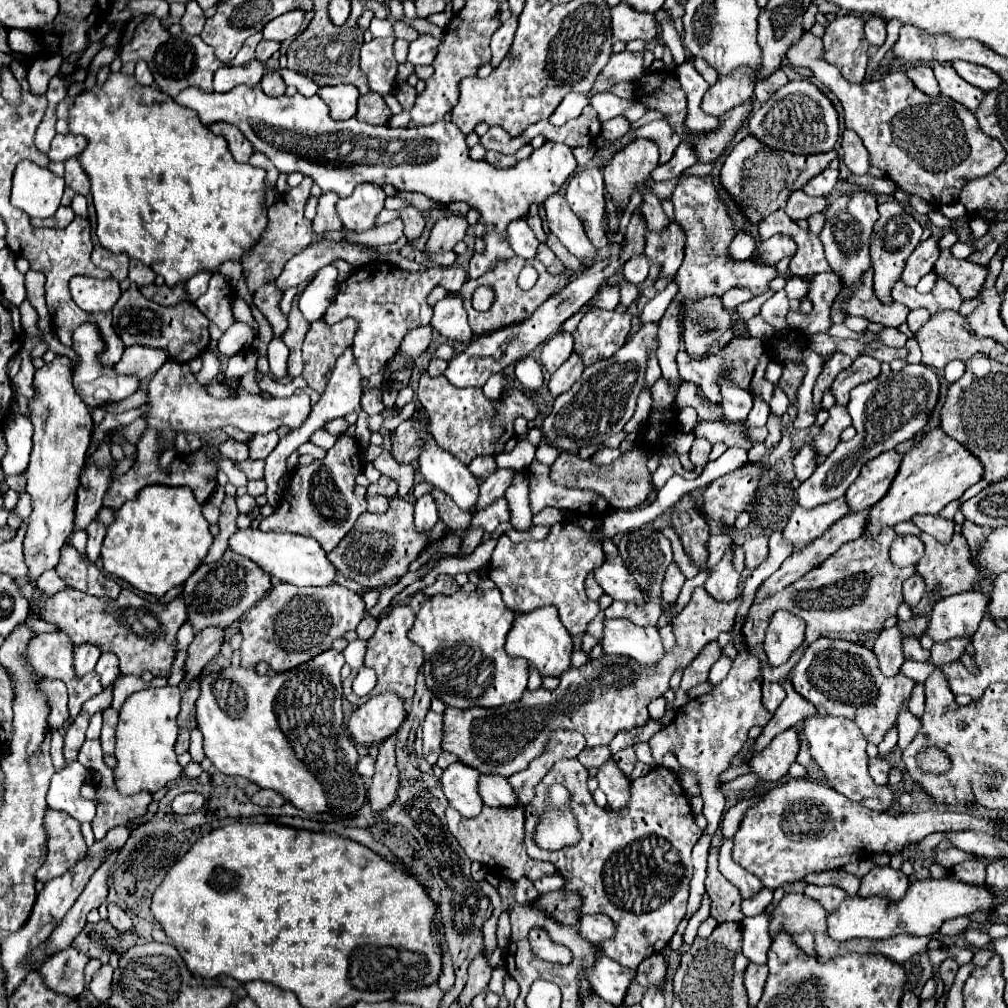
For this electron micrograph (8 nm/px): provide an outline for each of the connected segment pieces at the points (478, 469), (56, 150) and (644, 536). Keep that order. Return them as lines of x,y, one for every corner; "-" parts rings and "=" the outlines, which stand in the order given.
493,455
475,457
475,459
469,463
469,471
471,471
475,477
489,477
491,473
495,473
495,471
497,471
495,457
493,457
=
55,135
55,139
51,141
49,159
65,161
69,157
77,157
77,153
81,153
81,149
85,149
85,141
81,135
=
641,527
635,531
629,531
623,535
621,543
619,543
619,555
623,557
627,569
633,573
633,577
637,579
639,587
645,591
647,595
647,605
635,605
635,603
623,603
623,601
613,601
607,609
605,609
605,617
607,619
615,619
615,617
625,617
631,619
635,625
647,627
647,625
657,625
663,609
661,609
661,583
663,583
663,575
669,567
669,563
673,561
673,553
671,553
671,543
663,533
657,533
655,529
649,527

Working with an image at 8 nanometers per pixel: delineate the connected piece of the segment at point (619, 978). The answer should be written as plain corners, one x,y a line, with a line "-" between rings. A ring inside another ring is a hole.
609,957
597,959
593,967
587,967
585,971
585,979
589,981
593,993
615,1007
621,1005
621,997
625,997
629,977
633,977
633,973
629,973
629,969
621,969
621,965

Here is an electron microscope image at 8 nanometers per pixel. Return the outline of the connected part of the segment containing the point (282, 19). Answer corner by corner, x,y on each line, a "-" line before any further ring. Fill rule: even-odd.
289,11
285,15
279,15
277,19
269,21
265,27
263,27
263,39
271,39
271,41
287,41
291,37
297,35
299,27
301,27
301,21
303,21
305,13
303,11

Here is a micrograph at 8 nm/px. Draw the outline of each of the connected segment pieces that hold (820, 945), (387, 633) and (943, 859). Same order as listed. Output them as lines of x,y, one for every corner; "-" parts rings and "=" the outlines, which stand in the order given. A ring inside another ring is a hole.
787,891
783,899
773,907
769,921
769,937
773,939
779,931
801,933
809,929
815,935
819,961
829,961
837,957
839,943
825,937
825,915
825,909
821,909
821,905
815,905
813,899
805,897
803,893
=
395,605
391,615
379,619
377,631
367,641
367,655
365,655
365,667
375,669
375,673
377,673
375,689
369,695
365,695
365,697
357,697
353,693
353,689
351,689
351,683
353,683
355,675
357,675
355,671
351,671
351,675
343,681
343,695
345,695
347,701
353,703
353,707
361,707
365,701
369,701
369,697
373,697
377,693
385,693
385,691
393,691
393,693
397,693
403,699
411,699
413,697
415,679
417,679
417,673
419,673
419,669
423,665
421,647
413,645
407,639
407,631
413,627
413,621
415,621
415,613
413,613
413,609
409,605
=
949,847
949,849
941,851
941,853
935,853
935,863
945,867
947,871
953,869
957,863
963,863
967,859
975,859
975,855
973,853
965,853
961,849
957,849
957,847

